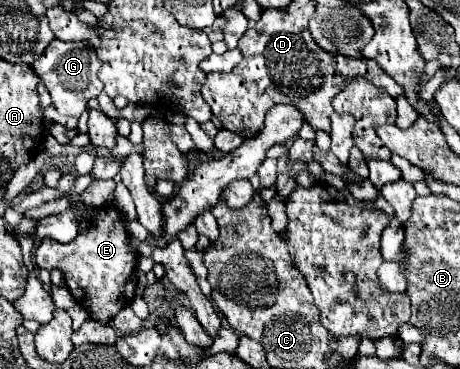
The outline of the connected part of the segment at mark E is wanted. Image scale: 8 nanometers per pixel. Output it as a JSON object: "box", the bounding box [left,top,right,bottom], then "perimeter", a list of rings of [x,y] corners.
{"box":[34,202,138,324],"perimeter":[[[114,202],[100,206],[90,220],[90,226],[80,232],[70,244],[60,244],[52,238],[44,238],[34,252],[38,268],[58,268],[64,274],[66,286],[74,300],[84,306],[92,320],[108,324],[124,306],[128,306],[138,286],[138,254],[130,250],[130,236],[126,230],[124,214]]]}

